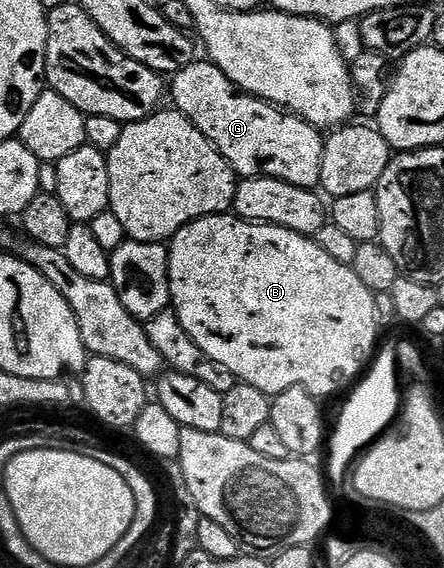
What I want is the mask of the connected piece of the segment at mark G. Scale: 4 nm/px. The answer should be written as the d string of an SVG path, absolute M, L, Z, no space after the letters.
M211 61L193 62L171 79L172 106L212 141L213 147L238 176L278 179L296 187L316 188L321 181L325 139L313 124L266 103L235 86Z

